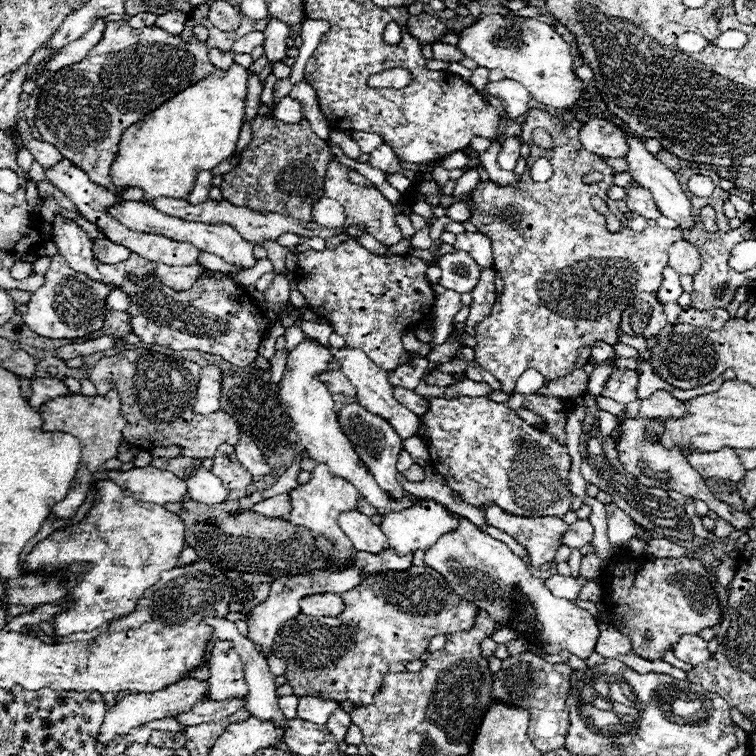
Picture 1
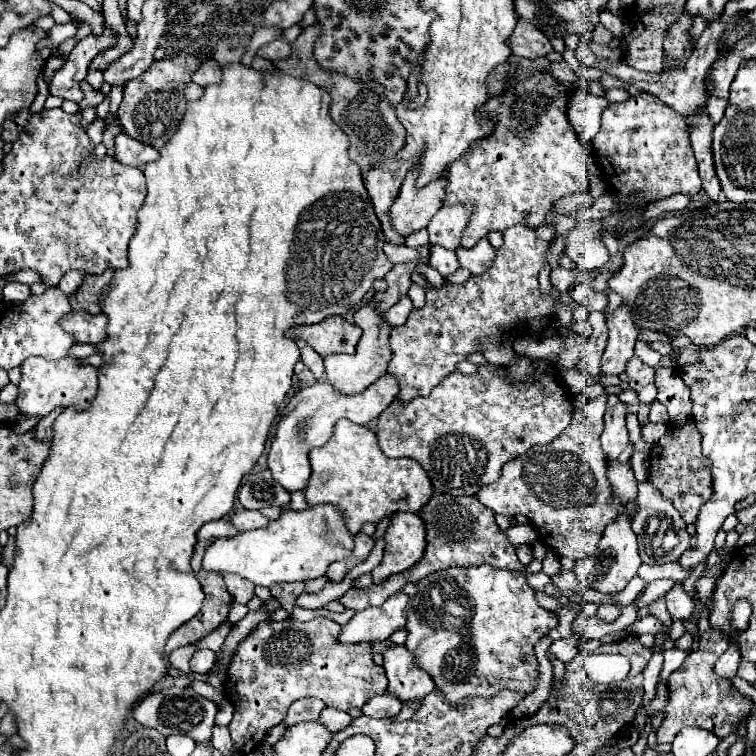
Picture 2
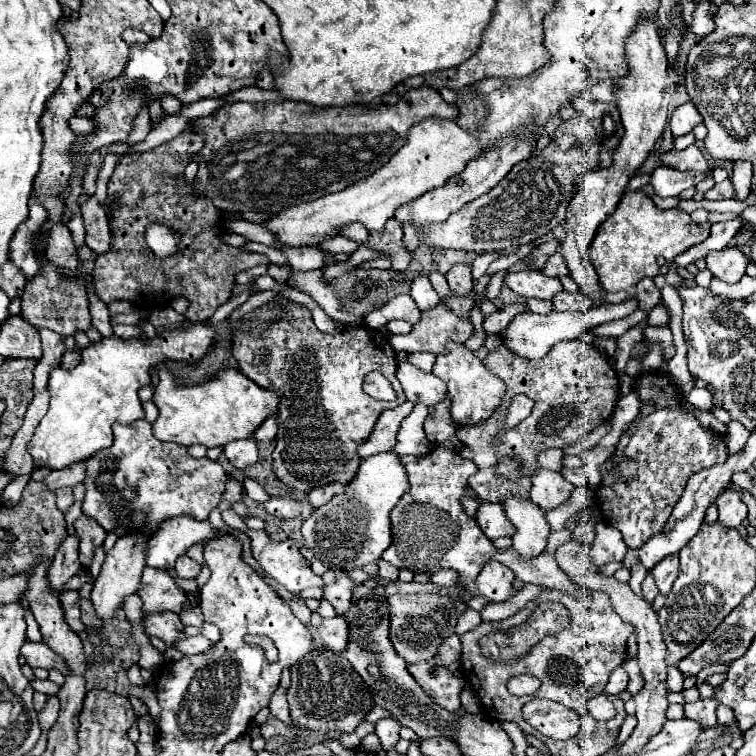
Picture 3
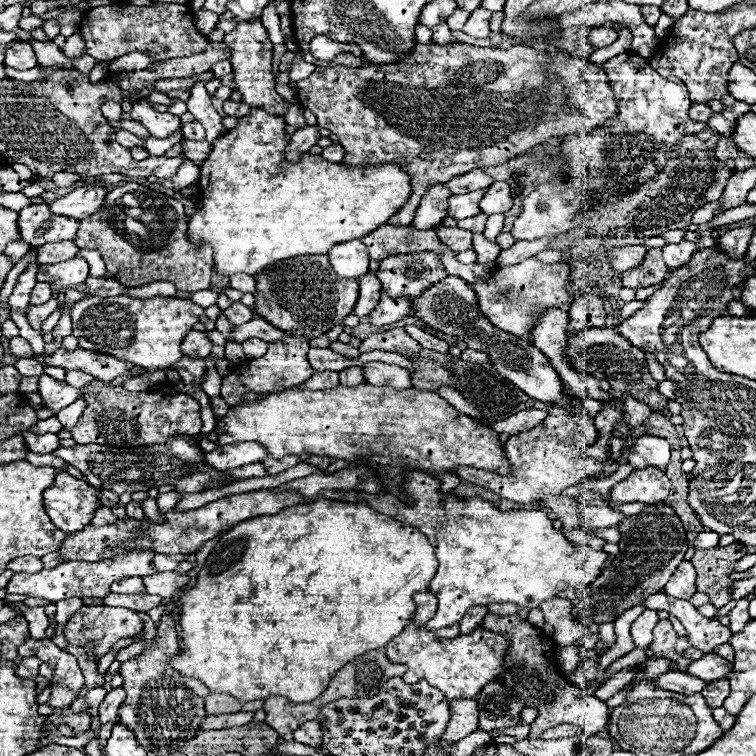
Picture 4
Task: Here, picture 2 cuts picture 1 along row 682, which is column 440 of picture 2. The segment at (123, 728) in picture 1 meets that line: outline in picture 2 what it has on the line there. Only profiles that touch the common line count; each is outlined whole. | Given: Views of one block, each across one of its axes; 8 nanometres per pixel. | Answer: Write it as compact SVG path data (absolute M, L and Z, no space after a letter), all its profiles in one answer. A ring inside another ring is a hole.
M416 166L406 174L400 196L390 212L392 224L402 236L410 236L420 228L426 228L428 220L442 208L446 196L446 172L422 188L416 186L418 174L420 172Z

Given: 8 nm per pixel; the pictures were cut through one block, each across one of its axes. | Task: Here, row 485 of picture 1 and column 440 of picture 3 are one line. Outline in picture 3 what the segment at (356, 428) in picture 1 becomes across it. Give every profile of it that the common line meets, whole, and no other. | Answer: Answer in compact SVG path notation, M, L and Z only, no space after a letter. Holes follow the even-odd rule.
M398 362L396 378L400 380L410 402L436 406L446 396L446 382L434 374L426 374L410 362Z

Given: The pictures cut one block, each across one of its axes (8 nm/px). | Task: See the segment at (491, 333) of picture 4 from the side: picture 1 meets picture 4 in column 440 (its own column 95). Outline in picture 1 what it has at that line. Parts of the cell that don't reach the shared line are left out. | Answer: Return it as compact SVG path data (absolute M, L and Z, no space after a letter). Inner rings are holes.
M56 254L52 256L50 270L46 272L46 282L38 288L30 302L28 310L22 316L24 324L44 338L82 338L104 326L106 314L106 298L112 292L112 284L102 284L86 274L80 274L68 266L68 262Z

